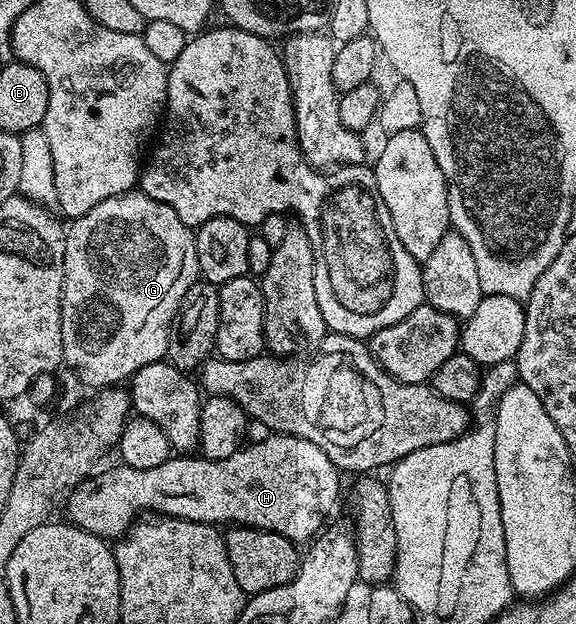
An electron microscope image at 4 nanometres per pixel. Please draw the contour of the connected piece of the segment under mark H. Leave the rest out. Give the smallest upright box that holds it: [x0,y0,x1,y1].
[67,433,341,545]

